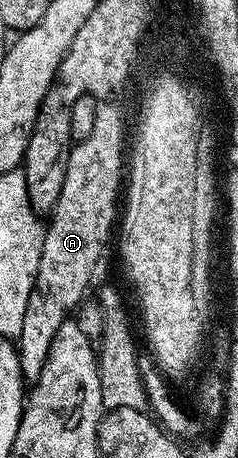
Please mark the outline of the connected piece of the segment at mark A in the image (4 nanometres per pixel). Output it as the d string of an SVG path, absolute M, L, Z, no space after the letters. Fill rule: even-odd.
M103 100L98 103L91 134L72 145L60 198L51 211L53 218L48 219L46 225L35 286L24 312L23 328L17 337L21 376L29 384L39 378L59 326L72 315L71 310L84 301L84 294L105 248L104 243L117 222L119 190L122 191L125 176L123 152L126 153L127 142L125 146L123 114L112 102Z

